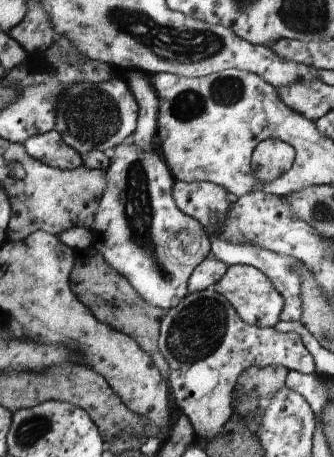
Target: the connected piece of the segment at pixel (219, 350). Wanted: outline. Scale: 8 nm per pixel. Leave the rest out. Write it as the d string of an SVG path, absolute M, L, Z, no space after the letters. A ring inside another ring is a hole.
M210 286L201 292L189 293L178 305L166 311L159 329L159 350L169 363L170 389L174 401L182 413L188 416L196 433L196 439L211 440L219 436L234 413L233 391L238 376L250 366L263 368L281 365L288 370L303 374L317 374L312 354L306 349L302 338L295 331L278 332L273 327L259 328L240 319L233 305Z

